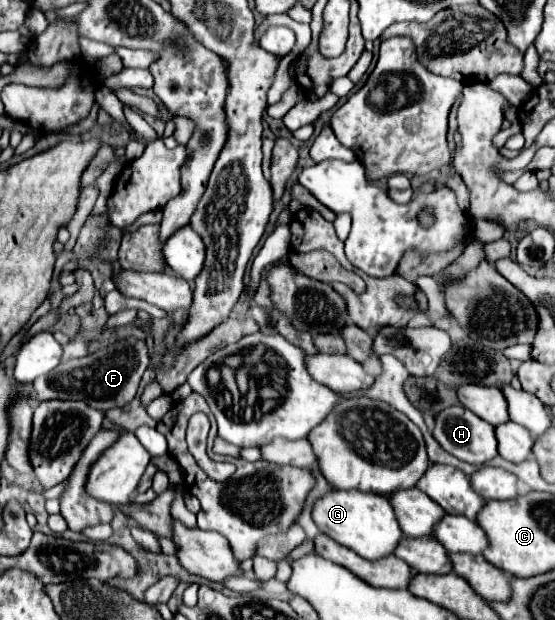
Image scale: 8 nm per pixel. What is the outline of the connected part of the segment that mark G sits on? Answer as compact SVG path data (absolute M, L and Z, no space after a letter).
M331 490L319 500L315 500L311 518L317 528L339 542L341 546L351 548L367 560L377 560L381 556L393 554L399 538L403 536L395 512L391 510L389 498L379 494L363 494L359 490Z

